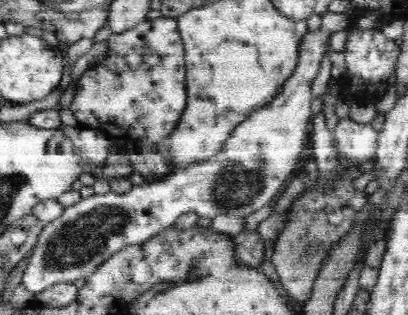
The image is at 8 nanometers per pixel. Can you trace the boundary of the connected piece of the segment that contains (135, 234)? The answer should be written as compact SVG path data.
M321 27L319 30L307 32L302 44L299 45L299 59L295 71L283 87L279 88L278 96L265 108L259 108L259 112L254 111L251 118L243 120L243 126L239 124L235 128L226 144L223 144L223 151L219 151L213 158L203 163L175 168L172 173L159 180L133 185L126 193L118 194L113 191L105 194L94 193L92 196L81 198L73 206L67 206L62 215L43 226L41 234L37 236L37 242L29 252L30 258L22 276L21 283L24 288L37 294L51 285L72 283L79 278L85 279L103 264L104 260L119 252L119 249L142 243L149 237L155 236L155 233L175 224L178 216L183 213L193 211L200 220L203 218L212 220L221 214L244 218L263 205L277 200L293 177L293 166L296 166L297 160L301 160L303 142L308 140L307 124L313 118L311 103L314 97L311 94L311 84L319 73L321 59L329 48L330 36L331 33Z

